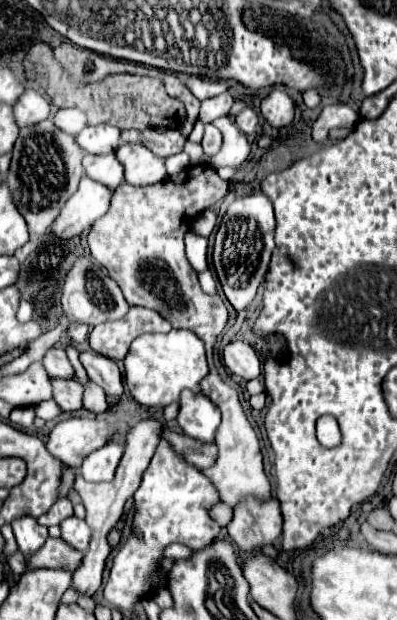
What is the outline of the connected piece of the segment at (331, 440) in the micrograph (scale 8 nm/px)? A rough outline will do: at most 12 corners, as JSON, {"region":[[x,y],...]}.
{"region":[[333,416],[317,420],[317,440],[329,448],[341,444]]}

